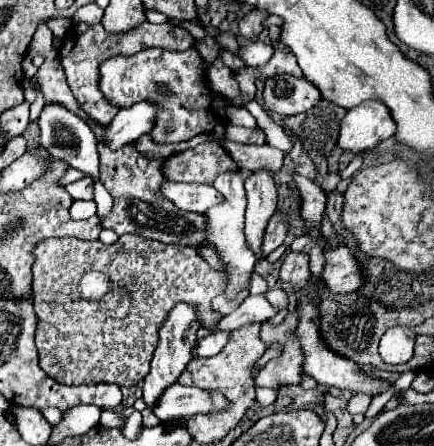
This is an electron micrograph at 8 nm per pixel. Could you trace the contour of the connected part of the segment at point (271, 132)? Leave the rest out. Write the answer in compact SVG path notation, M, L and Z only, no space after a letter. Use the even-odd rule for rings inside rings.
M255 99L245 101L245 107L253 113L253 117L257 119L257 125L265 131L267 143L273 145L273 147L277 147L277 149L281 149L283 153L289 153L289 149L291 149L293 143L291 143L289 135L283 131L283 127L279 127L279 125L265 113L265 109L263 109Z

